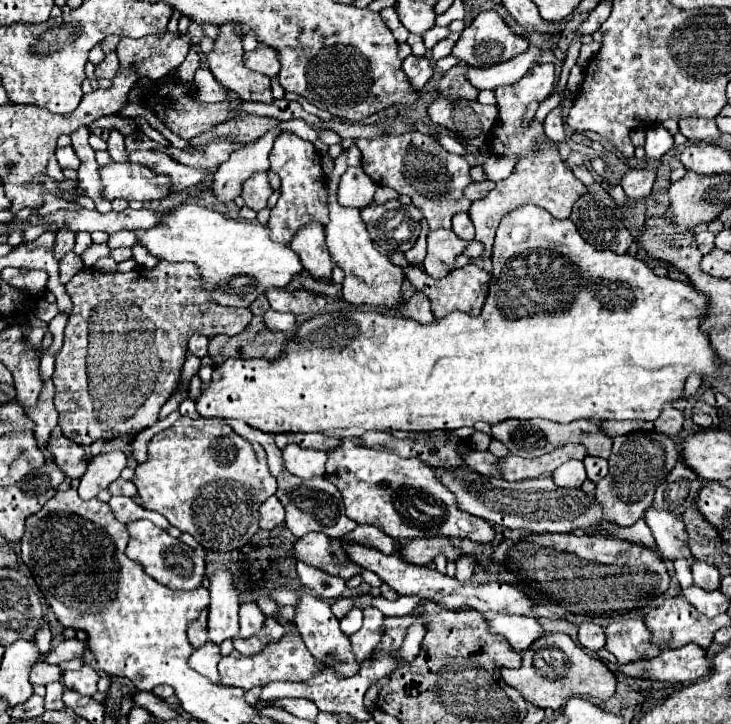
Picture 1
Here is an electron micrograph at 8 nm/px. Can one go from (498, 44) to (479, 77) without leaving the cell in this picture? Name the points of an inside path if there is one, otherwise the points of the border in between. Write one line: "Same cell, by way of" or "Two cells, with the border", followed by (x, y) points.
Two cells, with the border (469, 67), (488, 68), (489, 66), (494, 66), (495, 64), (506, 62), (507, 60), (514, 58), (517, 54), (522, 54), (530, 46)

